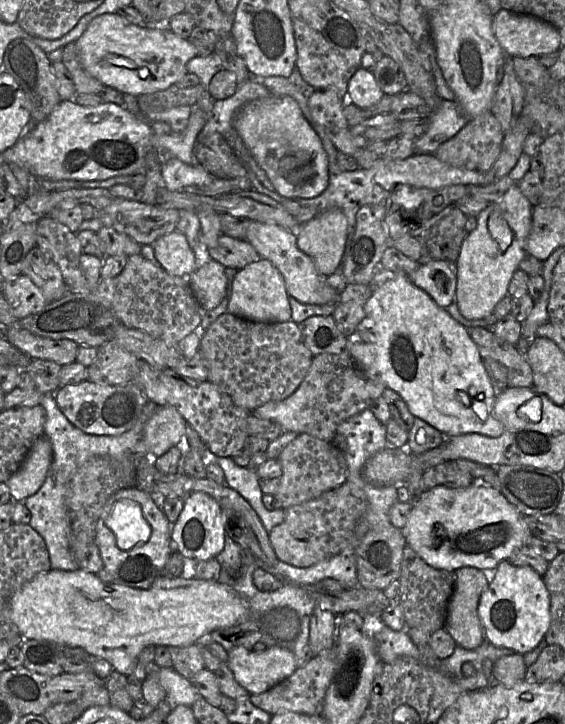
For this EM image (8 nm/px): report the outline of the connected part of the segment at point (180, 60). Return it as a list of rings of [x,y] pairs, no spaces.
[[[103,14],[93,19],[75,44],[80,60],[90,75],[106,87],[133,96],[166,90],[177,84],[187,74],[187,63],[198,56],[195,46],[188,39],[174,34],[169,27],[138,26],[119,14]]]

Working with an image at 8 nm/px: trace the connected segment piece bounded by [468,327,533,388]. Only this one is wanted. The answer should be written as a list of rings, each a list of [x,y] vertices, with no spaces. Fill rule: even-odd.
[[[476,327],[468,330],[483,359],[493,359],[507,369],[507,388],[533,387],[533,372],[526,358],[516,345],[500,340],[490,328]]]

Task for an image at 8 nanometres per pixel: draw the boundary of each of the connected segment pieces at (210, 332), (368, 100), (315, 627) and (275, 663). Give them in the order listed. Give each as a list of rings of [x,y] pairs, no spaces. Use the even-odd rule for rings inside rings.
[[[229,312],[200,330],[200,353],[208,367],[208,381],[227,393],[237,406],[251,413],[267,402],[291,396],[309,372],[314,357],[293,320],[253,322]]]
[[[359,68],[351,77],[347,89],[348,101],[359,108],[376,105],[384,93],[372,72]]]
[[[315,606],[310,618],[309,646],[313,656],[334,646],[334,630],[338,616]]]
[[[234,647],[228,651],[226,665],[250,696],[268,691],[297,669],[294,652],[279,647],[263,652]]]

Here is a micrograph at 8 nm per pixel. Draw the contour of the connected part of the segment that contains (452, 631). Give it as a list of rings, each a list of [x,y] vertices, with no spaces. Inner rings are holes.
[[[463,567],[454,573],[454,590],[448,603],[444,628],[456,645],[473,650],[484,641],[478,606],[491,576],[474,567]]]

